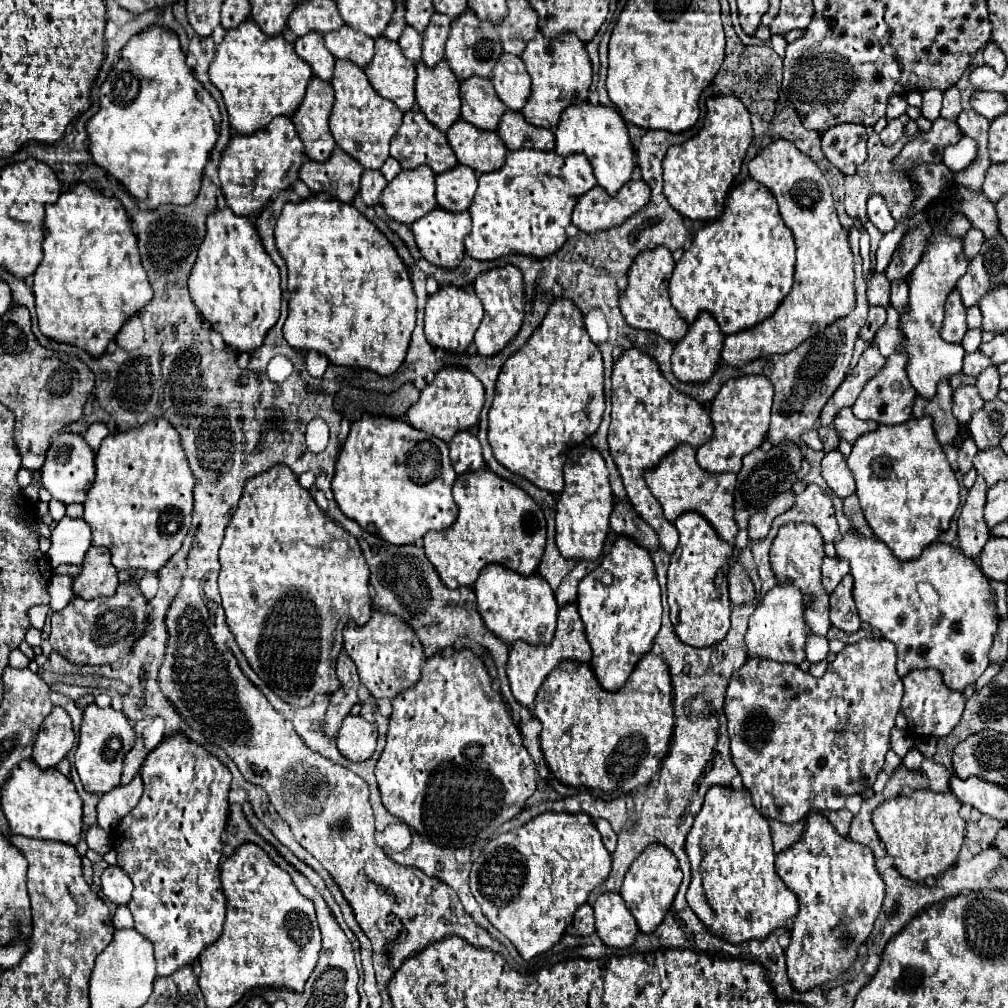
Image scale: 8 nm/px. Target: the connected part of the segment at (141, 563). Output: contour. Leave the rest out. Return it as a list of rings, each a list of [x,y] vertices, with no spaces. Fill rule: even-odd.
[[[163,416],[153,418],[141,428],[107,436],[95,454],[95,466],[97,476],[83,504],[85,506],[83,520],[91,526],[91,544],[109,548],[113,566],[119,572],[121,570],[159,572],[159,568],[165,566],[167,560],[181,548],[183,538],[187,536],[187,530],[191,526],[195,478],[189,470],[187,456],[179,442],[179,434]]]

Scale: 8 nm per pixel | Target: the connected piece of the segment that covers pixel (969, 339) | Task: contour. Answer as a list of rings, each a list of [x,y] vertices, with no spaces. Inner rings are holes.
[[[973,328],[973,330],[967,330],[961,346],[965,348],[965,352],[975,352],[981,344],[981,334],[983,334],[983,328]]]

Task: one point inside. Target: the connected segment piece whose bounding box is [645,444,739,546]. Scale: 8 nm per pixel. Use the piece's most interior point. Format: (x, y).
(679, 483)

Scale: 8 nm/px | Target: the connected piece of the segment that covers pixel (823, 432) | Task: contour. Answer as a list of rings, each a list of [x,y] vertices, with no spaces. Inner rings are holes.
[[[829,424],[829,426],[823,426],[823,428],[819,428],[819,436],[821,436],[821,440],[823,440],[823,444],[825,444],[825,454],[827,452],[831,452],[831,450],[835,450],[837,446],[839,446],[839,436],[837,436],[837,430],[833,428],[833,424]]]

